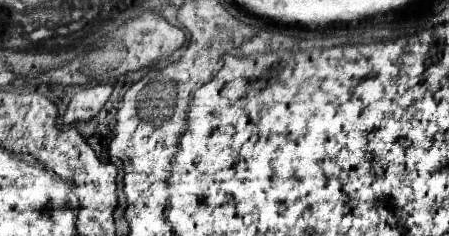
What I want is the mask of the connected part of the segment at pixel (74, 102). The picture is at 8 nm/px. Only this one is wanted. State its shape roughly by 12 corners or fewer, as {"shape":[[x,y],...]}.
{"shape":[[96,84],[72,96],[62,124],[98,116],[112,84]]}

